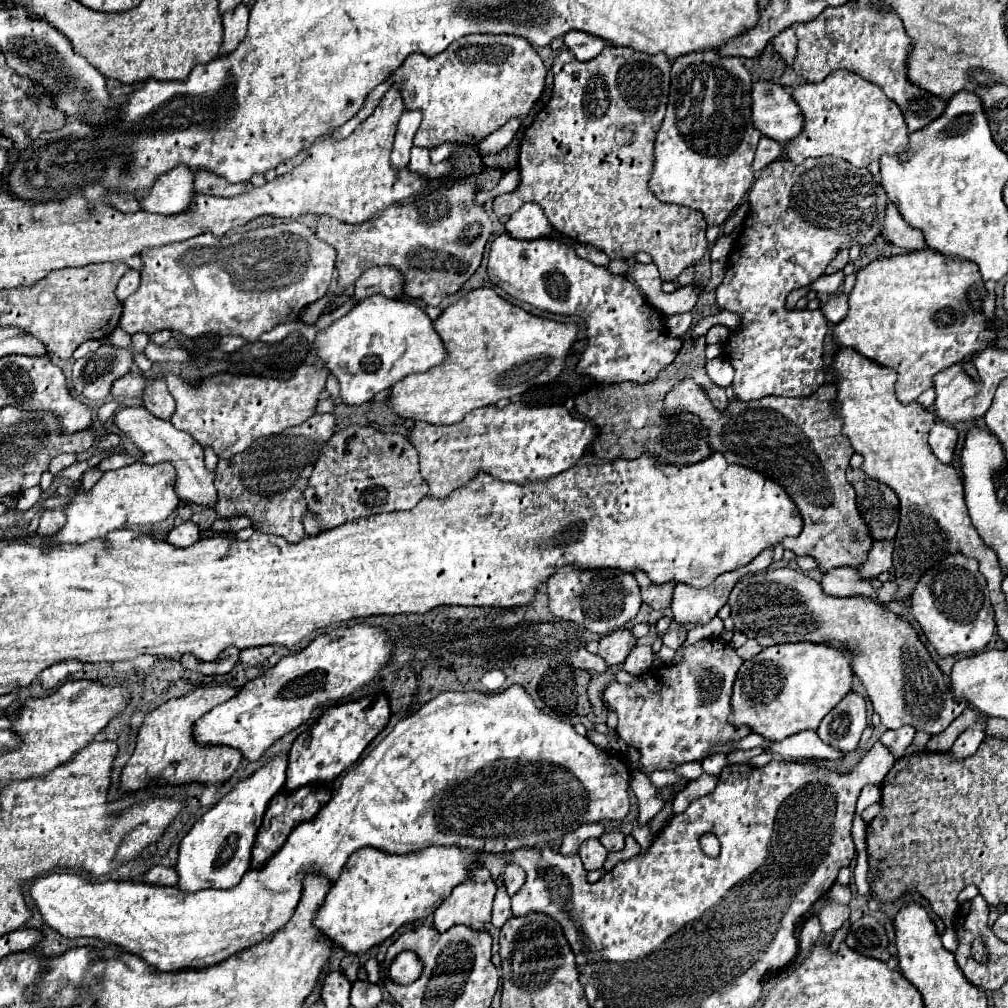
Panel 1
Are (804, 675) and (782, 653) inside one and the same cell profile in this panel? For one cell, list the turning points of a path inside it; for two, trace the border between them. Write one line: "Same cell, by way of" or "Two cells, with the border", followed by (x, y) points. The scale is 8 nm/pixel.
Same cell, by way of (791, 661)

